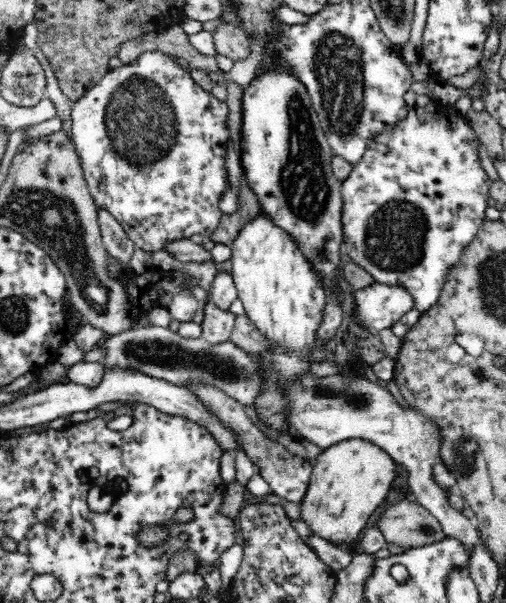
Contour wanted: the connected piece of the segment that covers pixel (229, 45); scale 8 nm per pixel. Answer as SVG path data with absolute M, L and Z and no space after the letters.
M223 18L220 19L222 20L220 27L211 32L218 54L231 58L234 63L248 58L251 38L243 28L236 27Z

